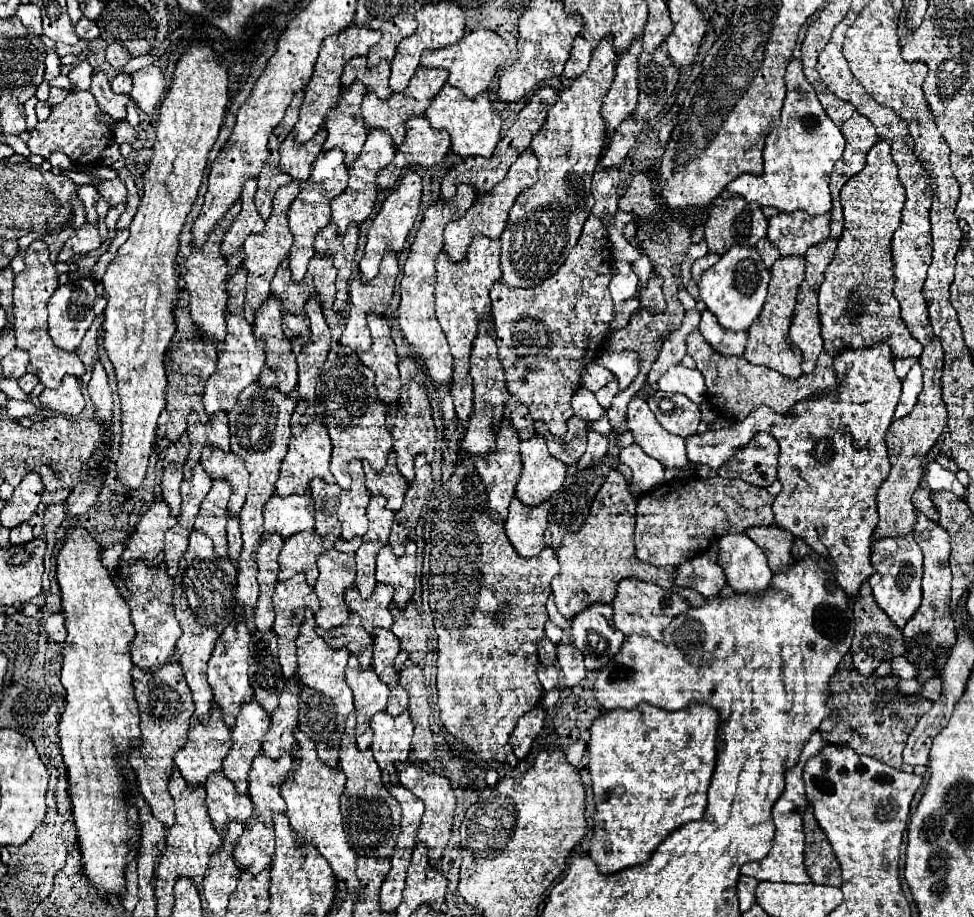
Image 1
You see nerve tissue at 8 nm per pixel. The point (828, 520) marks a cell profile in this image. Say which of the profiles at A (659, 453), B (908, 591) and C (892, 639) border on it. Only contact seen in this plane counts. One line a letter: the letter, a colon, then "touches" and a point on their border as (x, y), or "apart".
A: touches (685, 451)
B: touches (871, 561)
C: touches (859, 587)

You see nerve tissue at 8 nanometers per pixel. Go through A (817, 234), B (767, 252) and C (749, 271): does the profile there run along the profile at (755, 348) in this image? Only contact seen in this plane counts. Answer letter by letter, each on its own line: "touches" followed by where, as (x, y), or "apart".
A: touches (792, 254)
B: touches (773, 261)
C: touches (764, 300)

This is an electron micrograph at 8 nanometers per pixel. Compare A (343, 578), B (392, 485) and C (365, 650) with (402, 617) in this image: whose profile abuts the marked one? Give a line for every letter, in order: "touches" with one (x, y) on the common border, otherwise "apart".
A: apart
B: apart
C: apart

